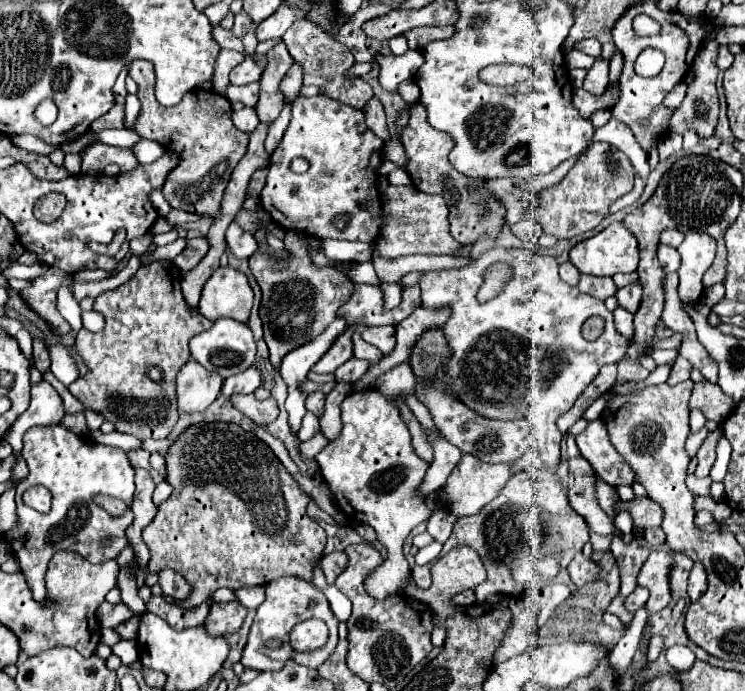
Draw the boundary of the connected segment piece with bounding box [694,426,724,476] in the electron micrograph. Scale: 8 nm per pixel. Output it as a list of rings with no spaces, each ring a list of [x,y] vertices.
[[[722,426],[708,432],[706,440],[702,442],[702,446],[700,446],[698,454],[696,454],[696,458],[698,458],[698,466],[696,466],[696,472],[694,472],[696,476],[708,476],[708,472],[710,472],[710,468],[714,464],[714,458],[716,458],[716,444],[718,444],[718,440],[722,436],[724,436]]]

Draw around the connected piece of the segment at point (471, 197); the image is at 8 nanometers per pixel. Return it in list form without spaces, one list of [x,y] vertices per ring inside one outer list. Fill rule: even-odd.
[[[412,104],[408,126],[400,134],[400,142],[404,146],[404,152],[408,156],[408,164],[404,170],[414,180],[414,186],[426,194],[442,194],[448,210],[450,210],[450,234],[454,240],[458,240],[462,246],[476,244],[480,238],[492,238],[496,240],[502,234],[506,208],[504,204],[492,194],[492,190],[486,186],[488,180],[468,178],[454,170],[454,166],[448,160],[448,154],[452,150],[452,138],[446,132],[434,130],[426,122],[426,112],[422,106]]]

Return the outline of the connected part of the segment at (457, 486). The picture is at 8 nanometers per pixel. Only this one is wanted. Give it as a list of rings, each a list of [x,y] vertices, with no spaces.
[[[464,454],[444,484],[446,498],[448,498],[446,506],[456,516],[478,514],[488,502],[492,502],[498,496],[498,492],[508,482],[508,478],[510,478],[510,466],[508,464],[486,464],[486,462],[480,462],[478,458],[474,458],[472,454]]]

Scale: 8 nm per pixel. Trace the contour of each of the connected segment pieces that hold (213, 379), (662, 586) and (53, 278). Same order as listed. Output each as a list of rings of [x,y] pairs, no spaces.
[[[190,360],[178,372],[178,410],[192,414],[206,410],[220,394],[222,378]]]
[[[652,552],[644,566],[638,572],[638,586],[650,590],[650,598],[646,602],[648,618],[670,602],[670,586],[668,586],[668,572],[672,566],[672,558],[664,552]]]
[[[48,268],[46,274],[30,280],[30,286],[20,290],[22,300],[30,306],[32,312],[36,312],[52,330],[56,338],[62,338],[70,332],[70,326],[66,320],[62,320],[60,312],[56,310],[56,292],[60,284],[68,276],[58,268]]]

